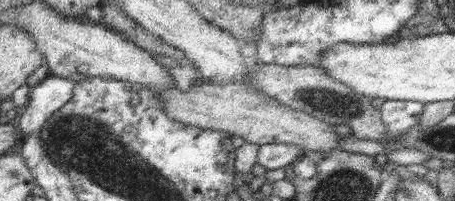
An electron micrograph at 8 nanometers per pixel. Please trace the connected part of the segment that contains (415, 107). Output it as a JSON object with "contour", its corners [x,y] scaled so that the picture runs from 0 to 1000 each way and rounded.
{"contour":[[[846,498],[833,532],[857,687],[877,687],[925,597],[932,517],[908,498]]]}

